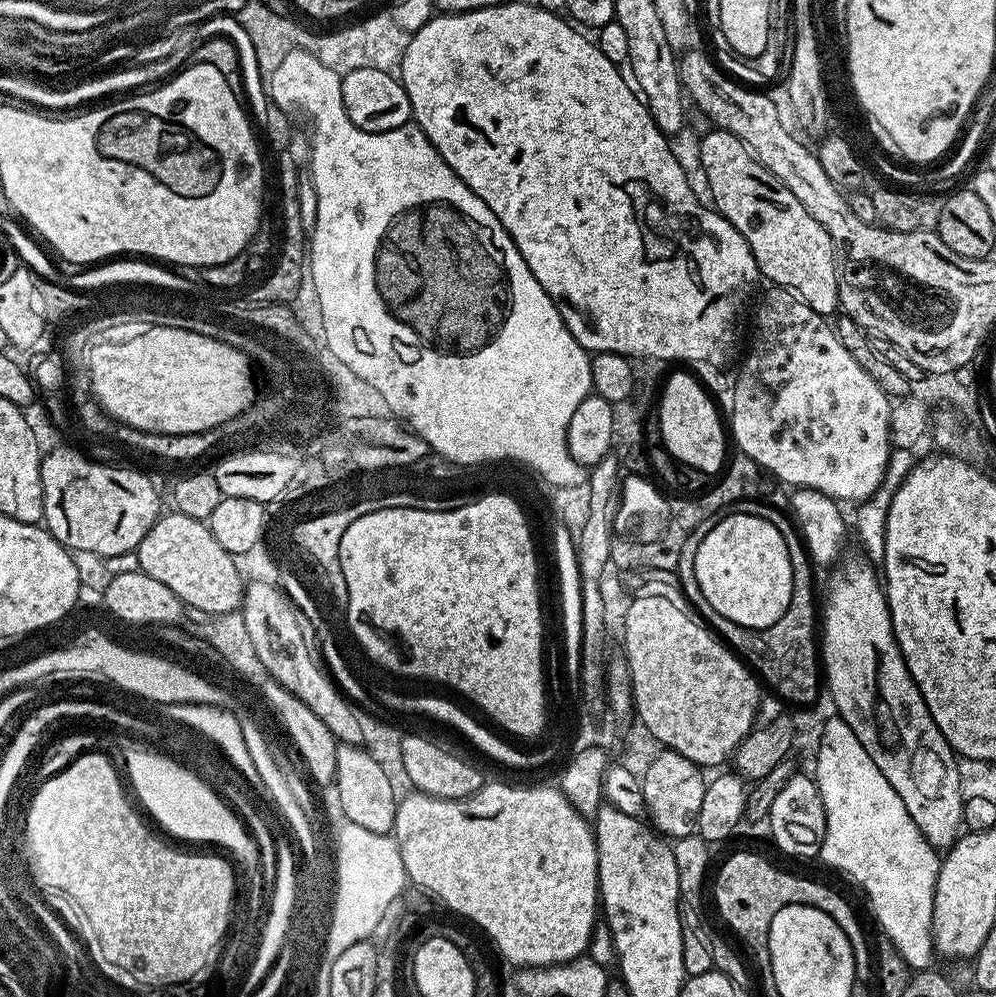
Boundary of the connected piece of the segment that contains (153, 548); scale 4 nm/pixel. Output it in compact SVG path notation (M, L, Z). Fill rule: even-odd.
M175 510L169 513L169 516L168 513L161 515L146 538L142 538L138 549L139 571L150 578L158 578L162 586L170 586L189 609L209 612L212 618L235 613L244 600L246 580L232 561L232 553L218 546L218 538L214 538L205 521Z

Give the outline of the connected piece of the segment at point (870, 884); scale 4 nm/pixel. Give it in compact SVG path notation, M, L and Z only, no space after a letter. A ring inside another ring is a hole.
M839 716L830 718L830 722L824 724L814 767L816 767L814 779L821 794L822 804L825 806L826 818L825 838L821 844L819 859L824 859L830 867L837 868L840 872L849 872L860 883L860 888L868 895L868 900L872 903L872 912L876 915L877 922L880 923L881 929L879 931L883 935L889 936L894 942L898 954L902 954L902 958L906 958L909 968L913 970L931 969L934 964L932 959L937 959L938 956L936 945L932 942L932 915L934 914L934 890L940 873L941 853L933 848L932 843L922 834L922 830L918 830L918 826L914 826L914 818L910 818L910 810L906 810L902 798L898 798L898 794L894 794L894 786L890 786L890 782L886 782L886 774L882 774L882 770L878 770L878 766L874 766L874 758L870 758L870 754L866 754L866 749L862 747L862 742L858 742L854 730L850 730L850 726L846 726L846 722L841 720Z

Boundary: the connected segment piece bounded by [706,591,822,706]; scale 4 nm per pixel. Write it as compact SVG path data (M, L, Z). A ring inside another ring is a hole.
M793 591L790 594L790 606L786 606L782 618L778 618L778 622L774 622L774 626L765 628L743 628L730 622L730 618L722 618L722 614L718 614L718 610L712 608L709 609L708 616L710 618L706 620L707 627L723 643L727 644L765 685L768 683L782 699L789 700L792 704L804 704L800 706L811 706L822 695L822 660L818 655L817 598L811 598L806 594L806 598L800 599L798 594Z

